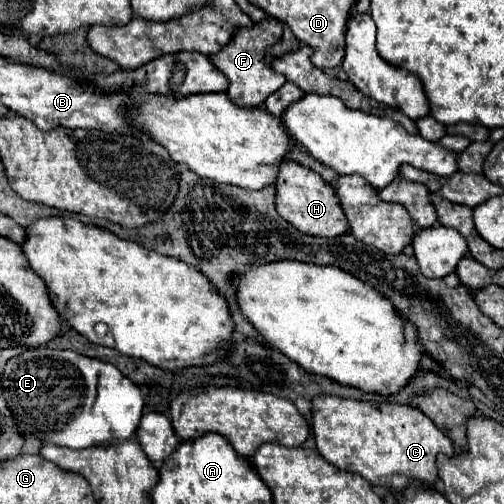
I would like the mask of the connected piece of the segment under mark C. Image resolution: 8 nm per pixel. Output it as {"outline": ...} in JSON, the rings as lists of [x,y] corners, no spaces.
{"outline":[[[316,395],[312,399],[312,433],[316,449],[326,461],[396,493],[402,493],[410,479],[432,485],[438,477],[436,455],[454,453],[452,441],[418,407],[400,403]]]}

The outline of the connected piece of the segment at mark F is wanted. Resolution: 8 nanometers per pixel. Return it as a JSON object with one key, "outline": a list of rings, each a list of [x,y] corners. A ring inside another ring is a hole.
{"outline":[[[268,17],[260,23],[254,23],[254,27],[240,27],[230,43],[226,47],[222,47],[222,51],[210,55],[210,61],[212,65],[224,73],[230,81],[230,87],[228,87],[228,97],[242,105],[242,107],[258,107],[264,103],[264,99],[268,95],[272,95],[276,89],[280,89],[284,83],[286,83],[286,77],[272,71],[266,63],[264,63],[264,49],[274,45],[282,35],[282,27],[280,27],[280,21],[274,19],[274,17]]]}

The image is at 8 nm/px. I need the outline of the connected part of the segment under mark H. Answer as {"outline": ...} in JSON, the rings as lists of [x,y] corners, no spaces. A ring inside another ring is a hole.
{"outline":[[[282,161],[278,171],[278,181],[274,187],[276,187],[276,197],[274,197],[276,211],[298,231],[318,237],[338,237],[348,231],[348,221],[338,205],[332,185],[326,183],[316,171],[310,171],[296,161]]]}

